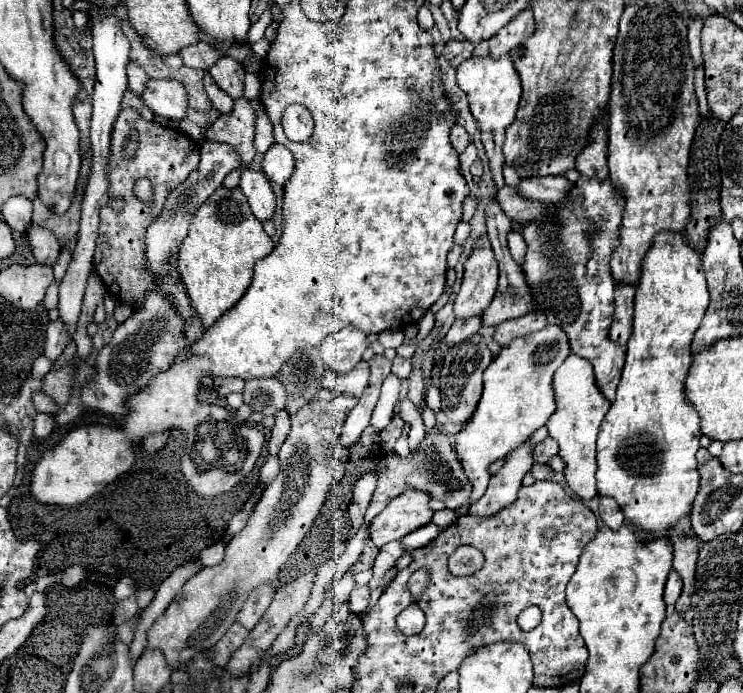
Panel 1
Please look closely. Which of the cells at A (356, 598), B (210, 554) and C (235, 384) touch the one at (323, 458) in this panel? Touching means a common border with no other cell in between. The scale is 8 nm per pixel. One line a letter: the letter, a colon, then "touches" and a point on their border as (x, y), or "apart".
A: apart
B: touches (221, 562)
C: apart

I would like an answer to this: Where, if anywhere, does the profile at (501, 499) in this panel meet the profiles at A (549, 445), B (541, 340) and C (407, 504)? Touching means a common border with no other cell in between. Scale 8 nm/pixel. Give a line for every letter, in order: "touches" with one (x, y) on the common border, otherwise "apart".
A: touches (532, 455)
B: touches (515, 448)
C: apart

